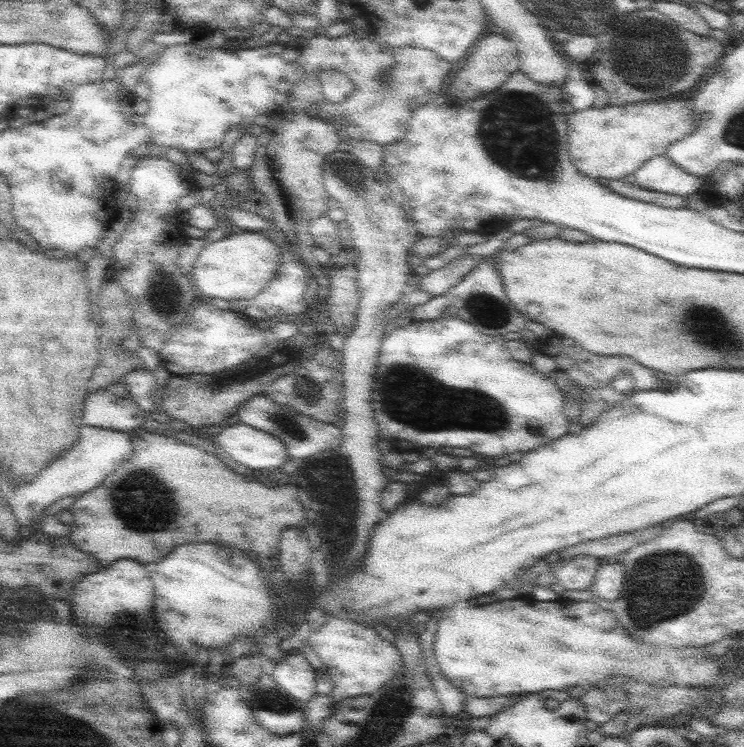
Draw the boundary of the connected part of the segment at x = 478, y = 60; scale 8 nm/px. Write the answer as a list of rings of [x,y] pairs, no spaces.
[[[490,34],[480,39],[464,62],[460,71],[451,76],[452,82],[448,82],[450,90],[446,94],[450,96],[449,100],[471,100],[494,92],[521,69],[518,50],[513,40],[510,37],[505,38],[502,34]]]

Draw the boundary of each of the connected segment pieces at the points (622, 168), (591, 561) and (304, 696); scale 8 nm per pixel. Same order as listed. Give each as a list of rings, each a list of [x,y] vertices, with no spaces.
[[[658,100],[658,102],[642,102],[642,104],[602,108],[592,106],[586,110],[573,111],[567,115],[570,158],[578,170],[590,178],[620,180],[628,174],[634,174],[644,162],[654,158],[654,156],[666,154],[672,144],[690,136],[698,123],[699,116],[695,116],[691,104],[684,104],[684,100]]]
[[[576,556],[565,562],[555,573],[558,584],[564,590],[590,589],[594,577],[600,568],[600,562],[592,556]]]
[[[289,652],[286,659],[276,664],[272,673],[275,680],[288,694],[308,702],[317,695],[316,671],[301,652]]]

